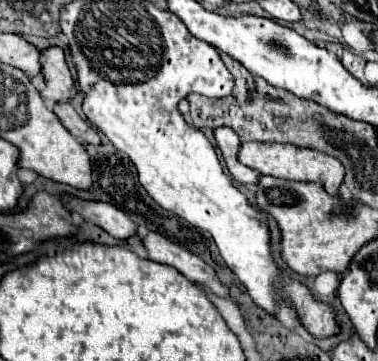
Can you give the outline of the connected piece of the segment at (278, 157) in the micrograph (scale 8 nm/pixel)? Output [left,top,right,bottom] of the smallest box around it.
[240,143,344,197]

